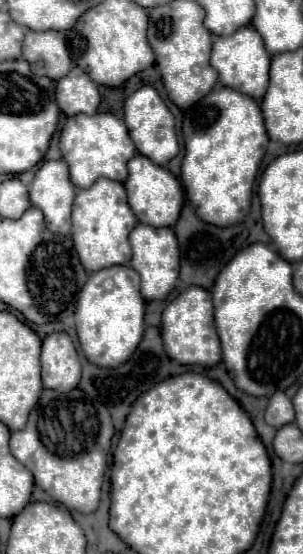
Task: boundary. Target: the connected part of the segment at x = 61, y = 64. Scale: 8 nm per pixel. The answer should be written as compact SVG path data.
M32 32L24 36L22 58L30 62L30 70L36 76L60 80L70 70L70 56L62 32Z

